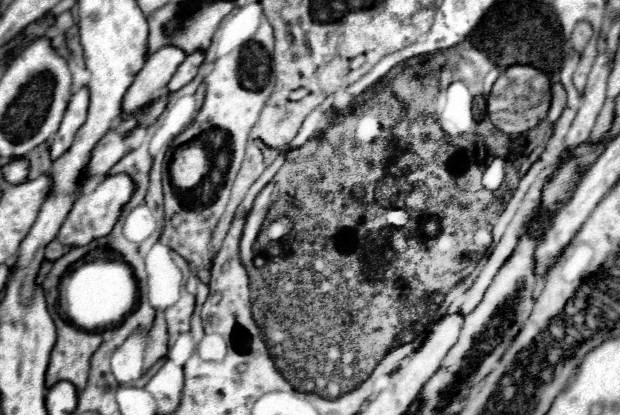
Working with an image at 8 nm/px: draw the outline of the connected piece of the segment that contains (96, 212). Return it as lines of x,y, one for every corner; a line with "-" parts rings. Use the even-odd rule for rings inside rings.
116,174
116,176
108,176
104,178
104,182
88,196
80,196
72,210
68,212
60,232
58,232
58,240
62,244
72,244
72,246
84,246
84,244
90,244
92,240
100,238
100,236
106,236
112,226
116,224
118,216
120,216
120,208
130,200
134,192
134,186
132,186
132,180
126,176
126,174

